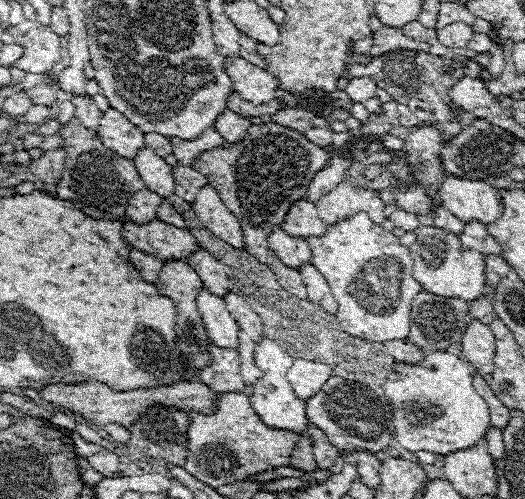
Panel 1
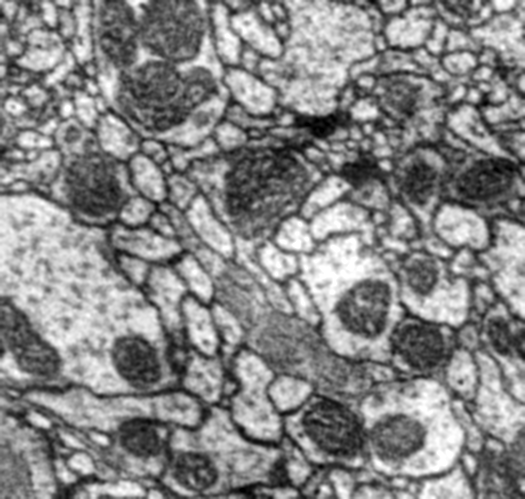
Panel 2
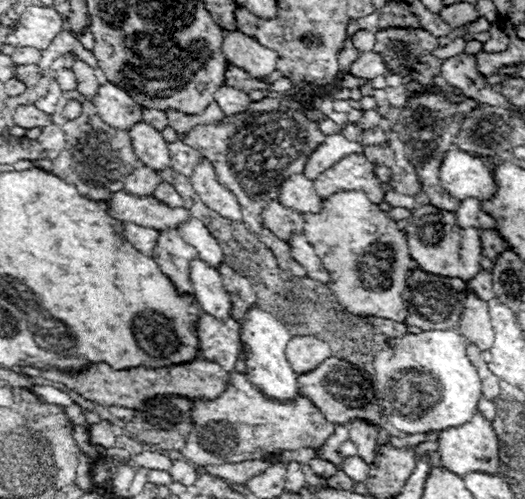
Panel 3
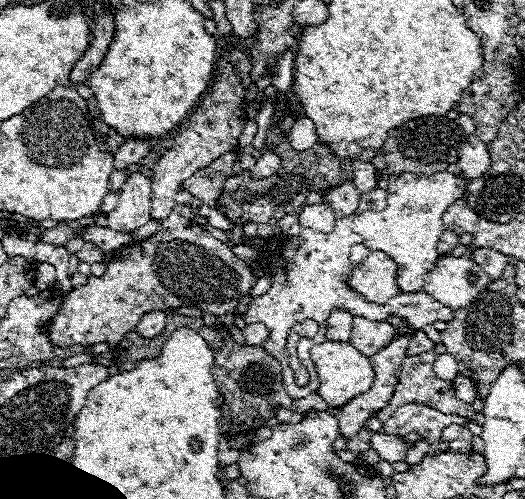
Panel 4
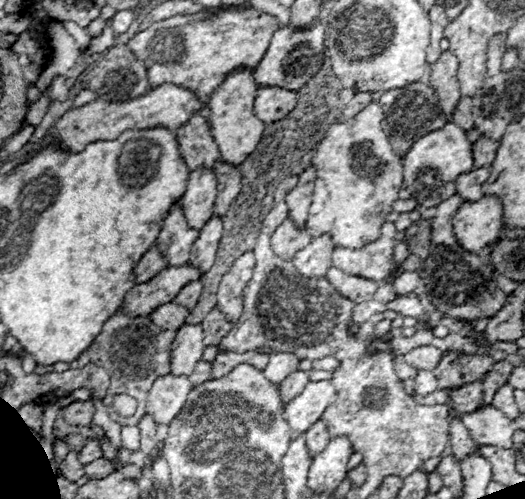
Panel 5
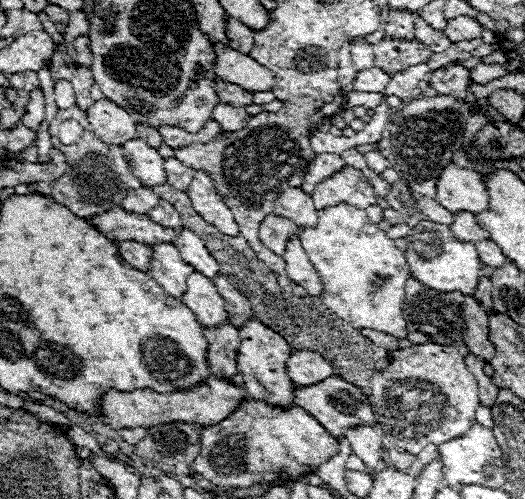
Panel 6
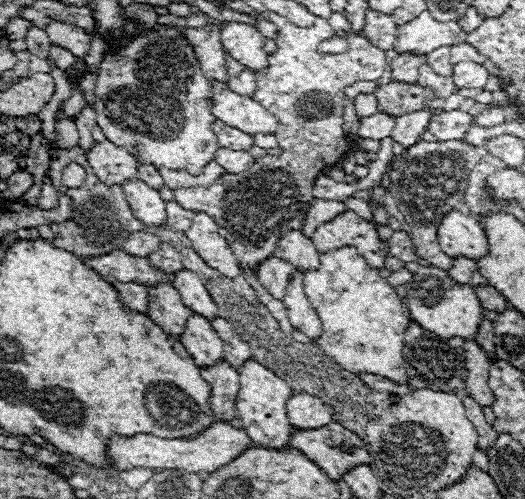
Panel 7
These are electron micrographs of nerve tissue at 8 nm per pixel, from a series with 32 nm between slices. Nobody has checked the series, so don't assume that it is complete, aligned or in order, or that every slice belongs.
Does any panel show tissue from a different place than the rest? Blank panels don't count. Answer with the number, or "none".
4

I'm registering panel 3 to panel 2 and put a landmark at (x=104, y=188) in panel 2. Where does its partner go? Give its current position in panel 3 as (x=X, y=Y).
(x=109, y=161)

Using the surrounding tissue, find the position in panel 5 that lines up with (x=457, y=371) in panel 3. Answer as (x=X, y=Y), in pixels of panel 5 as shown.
(x=411, y=37)

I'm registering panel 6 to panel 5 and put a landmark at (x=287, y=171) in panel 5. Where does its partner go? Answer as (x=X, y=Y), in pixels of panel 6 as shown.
(x=299, y=301)

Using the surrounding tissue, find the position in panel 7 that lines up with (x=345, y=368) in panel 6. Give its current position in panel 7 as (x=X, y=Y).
(x=345, y=415)

